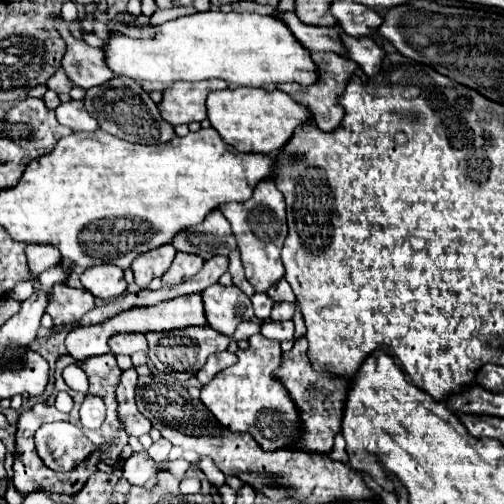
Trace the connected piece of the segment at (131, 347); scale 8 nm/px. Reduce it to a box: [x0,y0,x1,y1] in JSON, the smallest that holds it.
[110,333,148,355]

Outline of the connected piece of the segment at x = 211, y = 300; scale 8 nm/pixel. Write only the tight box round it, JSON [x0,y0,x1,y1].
[202,283,254,337]

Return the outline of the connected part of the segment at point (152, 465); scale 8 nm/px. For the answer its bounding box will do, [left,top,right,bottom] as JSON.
[124,451,166,485]

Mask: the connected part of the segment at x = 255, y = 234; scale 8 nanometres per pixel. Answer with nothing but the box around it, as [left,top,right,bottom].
[220,179,288,291]

